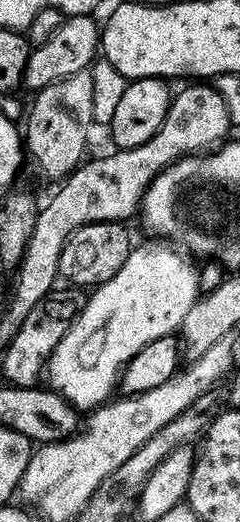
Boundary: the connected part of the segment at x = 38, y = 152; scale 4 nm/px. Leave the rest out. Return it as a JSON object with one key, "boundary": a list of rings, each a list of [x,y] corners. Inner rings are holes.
{"boundary":[[[90,70],[68,74],[68,78],[60,78],[48,86],[37,89],[34,101],[30,104],[30,121],[24,124],[25,149],[38,159],[40,167],[53,182],[61,181],[70,175],[79,164],[83,163],[86,152],[86,139],[90,136],[90,126],[95,123],[93,118],[93,74]]]}

